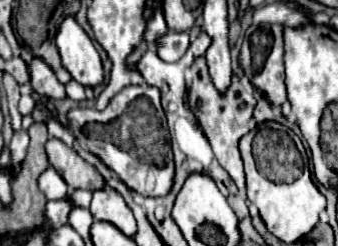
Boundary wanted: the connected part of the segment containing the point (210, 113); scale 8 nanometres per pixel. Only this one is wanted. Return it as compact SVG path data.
M205 57L197 59L197 63L193 63L191 67L193 71L193 85L187 93L187 101L189 101L189 109L195 115L197 123L201 125L201 129L205 131L213 153L217 157L217 161L221 163L221 167L229 173L229 177L235 181L237 189L241 195L245 195L245 173L243 173L243 159L239 155L237 143L239 139L249 131L249 121L253 115L253 107L255 107L255 91L251 85L245 85L239 77L233 77L233 83L229 87L229 91L225 91L225 95L217 95L217 89L213 87L207 67L205 67Z

